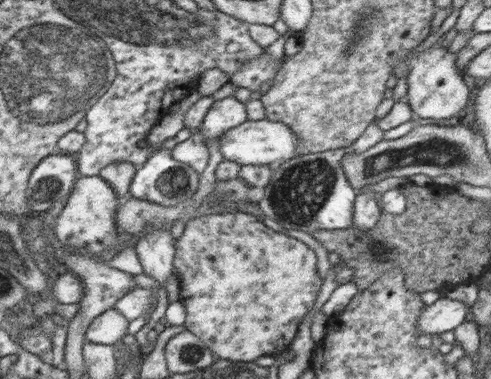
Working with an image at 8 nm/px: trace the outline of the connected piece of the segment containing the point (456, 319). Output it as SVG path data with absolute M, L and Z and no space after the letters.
M441 297L432 305L428 305L416 321L419 322L421 334L440 334L468 321L471 316L469 312L470 307L466 303Z

